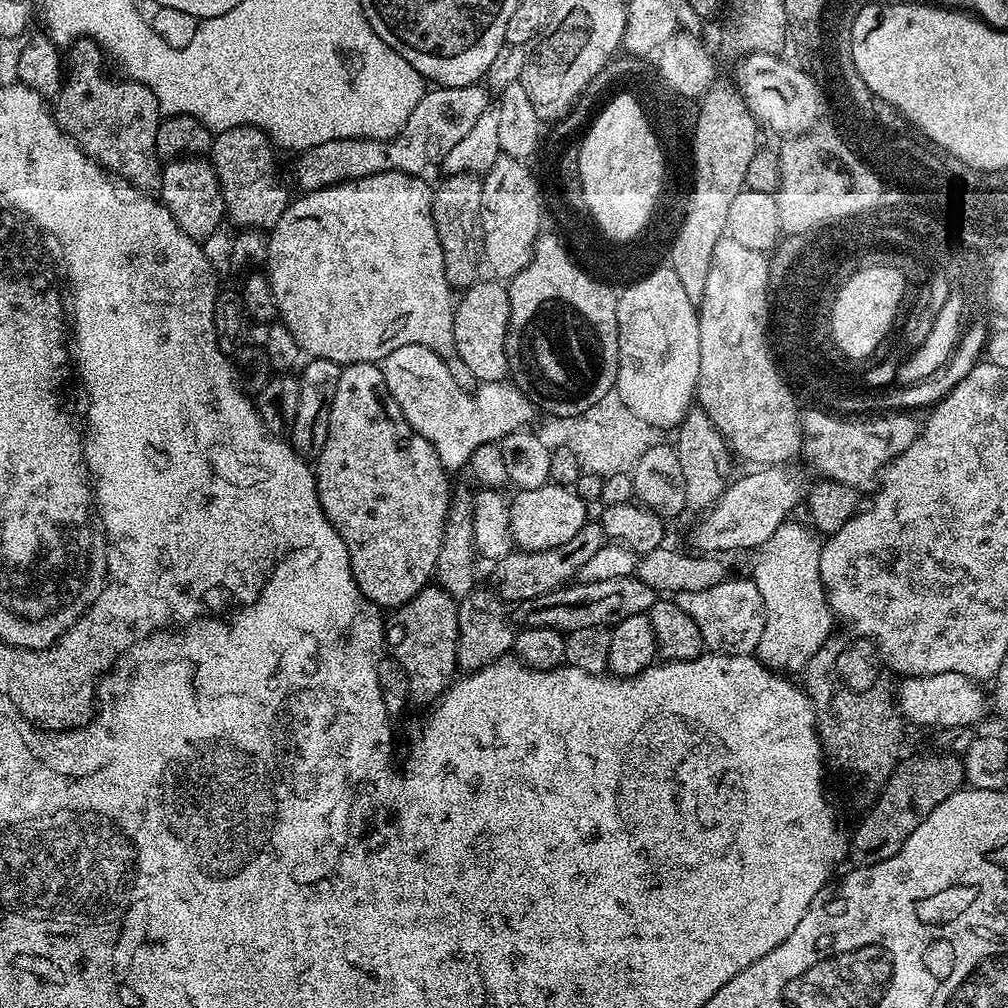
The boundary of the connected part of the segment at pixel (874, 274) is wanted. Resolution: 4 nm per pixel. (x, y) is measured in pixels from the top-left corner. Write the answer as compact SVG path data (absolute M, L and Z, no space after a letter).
M872 268L854 274L836 290L830 317L831 336L838 350L847 354L852 362L866 359L887 338L892 323L896 324L901 315L904 303L905 299L900 296L900 276L896 276L896 272L888 268Z

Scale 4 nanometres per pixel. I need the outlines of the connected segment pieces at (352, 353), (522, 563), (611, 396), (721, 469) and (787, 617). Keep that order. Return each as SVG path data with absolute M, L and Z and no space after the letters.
M404 172L374 173L372 176L358 177L354 180L343 180L340 184L330 185L329 188L315 189L312 192L300 194L293 199L288 209L278 218L278 222L267 233L268 258L266 275L273 300L276 303L279 323L285 324L294 334L294 342L298 342L301 353L309 357L326 358L341 366L346 364L375 364L382 362L398 346L424 344L430 350L444 348L444 356L452 360L452 368L465 368L466 364L455 348L454 336L454 289L448 284L446 266L442 258L442 242L438 238L438 230L432 217L433 189L419 175Z
M589 522L582 526L582 530L578 530L578 534L574 534L574 538L570 538L570 542L562 546L554 546L550 550L541 552L523 550L507 552L504 557L491 565L491 587L505 602L511 602L511 600L523 602L539 596L549 596L569 582L575 581L580 575L582 566L586 566L588 559L594 558L594 554L599 548L604 547L605 543L606 537L599 523Z
M615 389L608 391L601 401L581 416L547 419L537 436L550 451L558 447L570 448L584 472L603 477L631 471L638 459L658 440L657 429L634 414Z
M699 406L689 408L680 421L676 434L674 447L678 454L678 462L682 465L682 478L686 478L687 511L703 514L715 504L733 479L733 453L723 434L716 429L714 422Z
M785 522L766 543L760 545L750 572L751 579L758 586L758 594L762 594L766 610L766 630L762 630L762 642L758 642L755 655L765 666L781 674L796 674L807 668L810 658L818 654L820 647L834 632L832 607L828 605L820 577L821 537L811 527L803 528L800 524L792 523Z

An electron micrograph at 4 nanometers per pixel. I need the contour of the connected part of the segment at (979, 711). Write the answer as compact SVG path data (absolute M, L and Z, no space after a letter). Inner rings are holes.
M947 672L930 676L906 676L895 685L896 704L900 714L909 725L917 724L920 728L933 730L952 729L978 725L986 708L986 692L977 681L962 674Z

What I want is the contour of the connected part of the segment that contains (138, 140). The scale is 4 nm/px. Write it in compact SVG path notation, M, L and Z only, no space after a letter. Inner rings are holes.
M87 38L77 39L67 49L66 79L54 100L56 123L105 172L141 190L159 189L162 159L155 142L162 113L158 98L142 82L107 76L104 60L105 53Z

